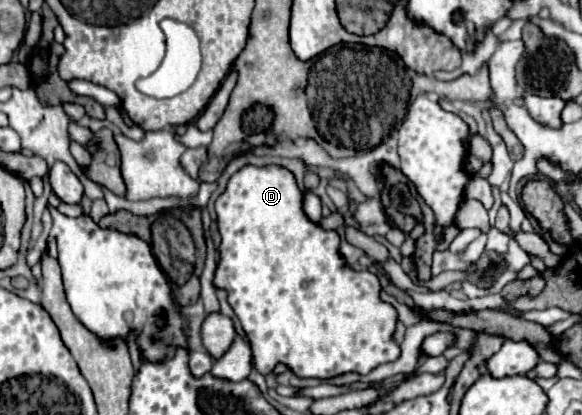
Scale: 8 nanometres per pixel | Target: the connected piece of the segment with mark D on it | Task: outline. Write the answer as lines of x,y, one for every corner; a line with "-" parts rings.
246,166
246,168
242,168
240,172
236,172
230,178
226,192
216,200
216,214
218,214
218,228
220,228
222,244
220,244
220,262
218,262
216,274
214,274
214,286
228,292
228,302
230,302
232,310
236,312
236,316
240,318
242,328
250,340
254,364
256,364
258,372
270,372
280,362
280,364
288,366
300,378
330,380
334,376
348,374
348,372
368,374
376,366
386,364
386,362
394,362
400,356
400,346
394,342
398,312
390,304
384,304
380,300
378,276
372,272
352,272
350,268
344,268
346,264
338,252
338,246
340,246
338,234
336,232
324,232
318,224
308,220
308,216
302,210
302,190
296,186
294,176
288,170
284,170
280,166
266,166
266,168

